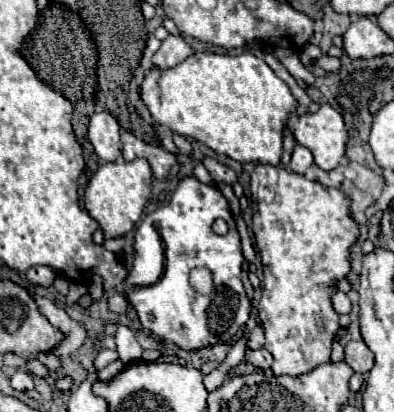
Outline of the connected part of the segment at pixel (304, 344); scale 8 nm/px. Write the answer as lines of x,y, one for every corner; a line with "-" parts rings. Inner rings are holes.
258,164
254,172
274,188
274,200
270,204
260,204
252,222
264,270
262,298
258,306
258,316
266,332
264,348
274,358
272,372
276,376
302,376
316,366
330,362
330,348
340,328
338,312
332,306
332,294
338,290
336,282
350,272
350,246
356,244
360,230
350,214
350,198
342,190
322,186
320,182
312,182
300,174
270,164

